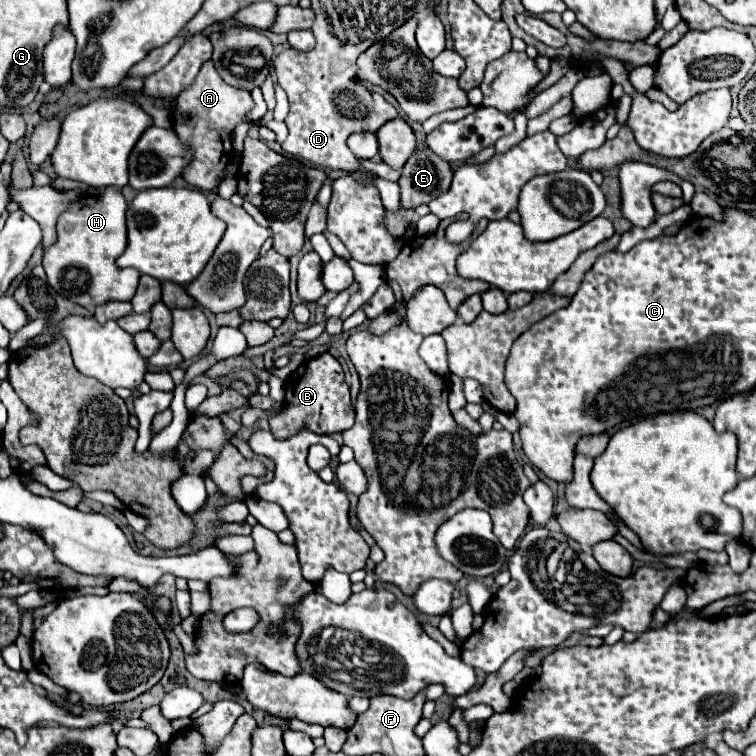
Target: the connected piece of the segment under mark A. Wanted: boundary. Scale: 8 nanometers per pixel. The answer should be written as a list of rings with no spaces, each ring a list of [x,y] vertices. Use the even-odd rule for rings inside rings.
[[[210,60],[200,68],[200,74],[196,76],[194,84],[180,92],[172,120],[180,140],[184,144],[190,144],[194,150],[194,160],[184,170],[184,180],[188,184],[204,192],[218,188],[226,164],[232,162],[232,130],[238,122],[246,122],[246,112],[252,106],[254,102],[250,92],[228,86]]]

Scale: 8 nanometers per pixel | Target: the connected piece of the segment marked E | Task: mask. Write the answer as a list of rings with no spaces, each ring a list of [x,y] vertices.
[[[416,148],[414,154],[402,168],[398,180],[402,192],[402,206],[416,208],[438,198],[442,192],[448,192],[454,170],[446,160],[434,156],[430,148]]]

